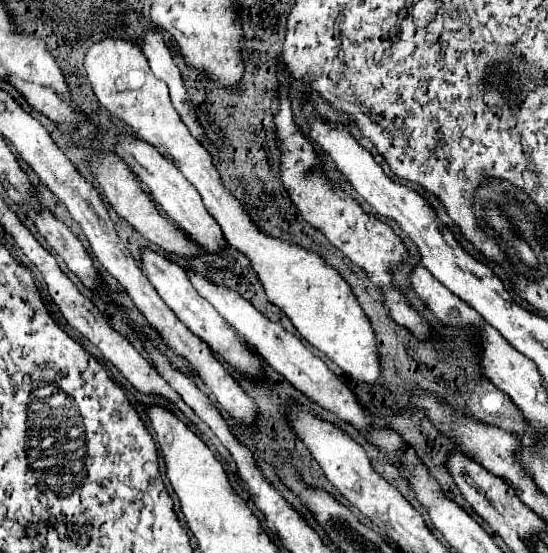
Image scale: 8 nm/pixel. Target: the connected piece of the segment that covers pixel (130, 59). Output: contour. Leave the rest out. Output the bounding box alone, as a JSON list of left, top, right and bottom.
[84,38,380,384]

